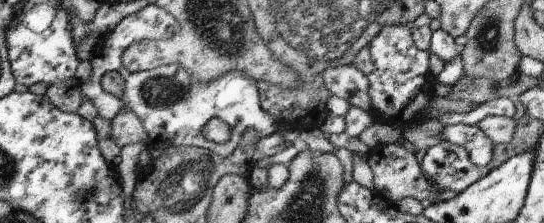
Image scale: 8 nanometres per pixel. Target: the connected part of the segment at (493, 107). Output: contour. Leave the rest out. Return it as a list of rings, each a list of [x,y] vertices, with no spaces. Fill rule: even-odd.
[[[500,97],[499,99],[482,103],[469,113],[444,113],[435,119],[437,119],[441,125],[455,125],[458,123],[477,125],[487,116],[498,115],[513,117],[515,112],[515,104],[513,104],[508,97]]]

